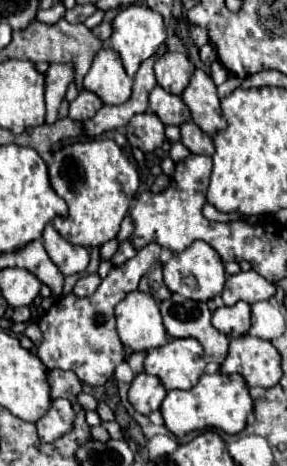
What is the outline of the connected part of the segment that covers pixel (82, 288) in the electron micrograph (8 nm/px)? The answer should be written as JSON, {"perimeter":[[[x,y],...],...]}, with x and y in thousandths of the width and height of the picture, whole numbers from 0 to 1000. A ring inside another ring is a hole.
{"perimeter":[[[317,586],[317,590],[282,594],[282,599],[261,607],[254,629],[261,629],[268,637],[310,637],[310,633],[324,633],[324,629],[338,624],[345,612],[352,612],[352,594],[345,594],[338,586]]]}

